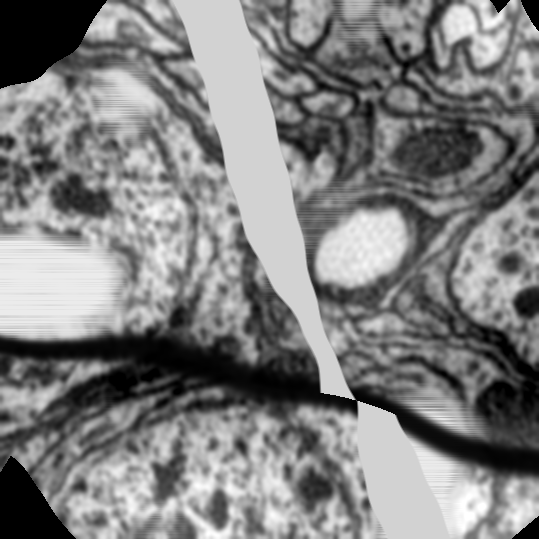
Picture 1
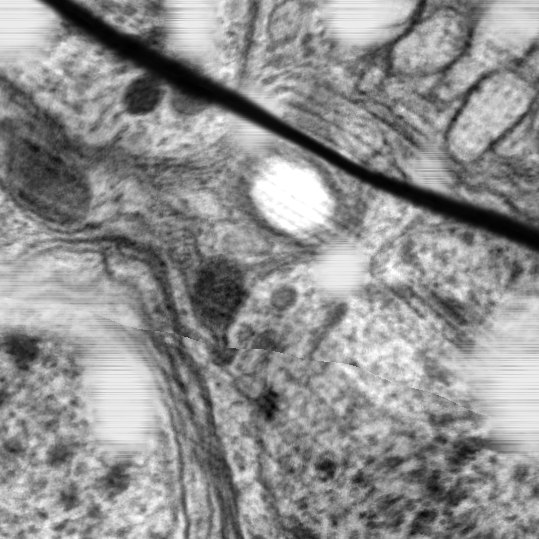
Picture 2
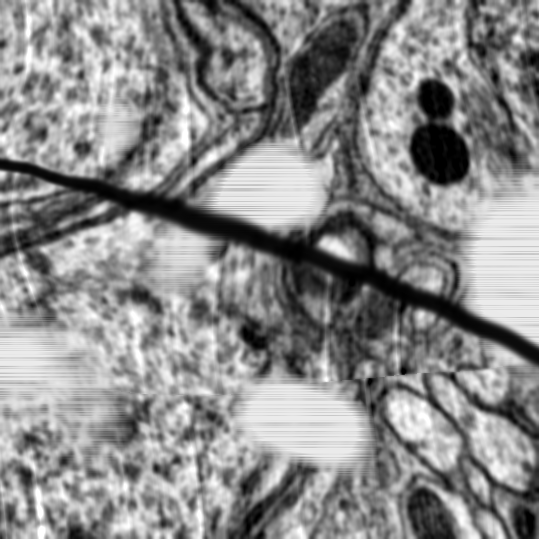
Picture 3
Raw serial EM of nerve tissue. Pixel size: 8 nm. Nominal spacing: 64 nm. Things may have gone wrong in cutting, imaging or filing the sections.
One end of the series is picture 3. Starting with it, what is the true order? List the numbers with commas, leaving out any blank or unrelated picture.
3, 2, 1

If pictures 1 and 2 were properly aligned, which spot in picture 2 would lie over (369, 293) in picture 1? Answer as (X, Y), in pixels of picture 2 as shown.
(236, 192)

